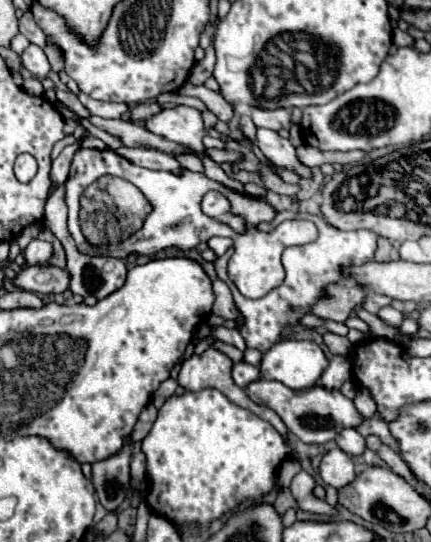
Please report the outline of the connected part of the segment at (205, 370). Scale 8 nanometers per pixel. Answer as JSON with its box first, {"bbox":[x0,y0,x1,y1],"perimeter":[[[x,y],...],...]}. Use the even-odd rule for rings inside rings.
{"bbox":[178,348,286,438],"perimeter":[[[208,348],[204,354],[192,356],[192,358],[188,358],[188,360],[182,364],[182,370],[180,370],[180,374],[178,374],[178,384],[180,384],[184,390],[190,390],[190,392],[194,392],[194,390],[204,390],[204,388],[216,388],[216,390],[220,390],[230,402],[234,402],[234,404],[238,404],[238,406],[242,406],[242,408],[246,408],[246,410],[250,410],[250,412],[254,412],[254,414],[260,416],[262,420],[274,424],[274,428],[286,438],[286,426],[284,426],[284,422],[278,418],[278,414],[276,414],[274,410],[266,408],[266,406],[260,406],[260,404],[252,402],[252,400],[246,396],[246,392],[244,392],[240,386],[234,384],[234,380],[232,380],[232,376],[230,376],[230,370],[232,370],[232,360],[230,360],[228,356],[224,356],[222,352]]]}

